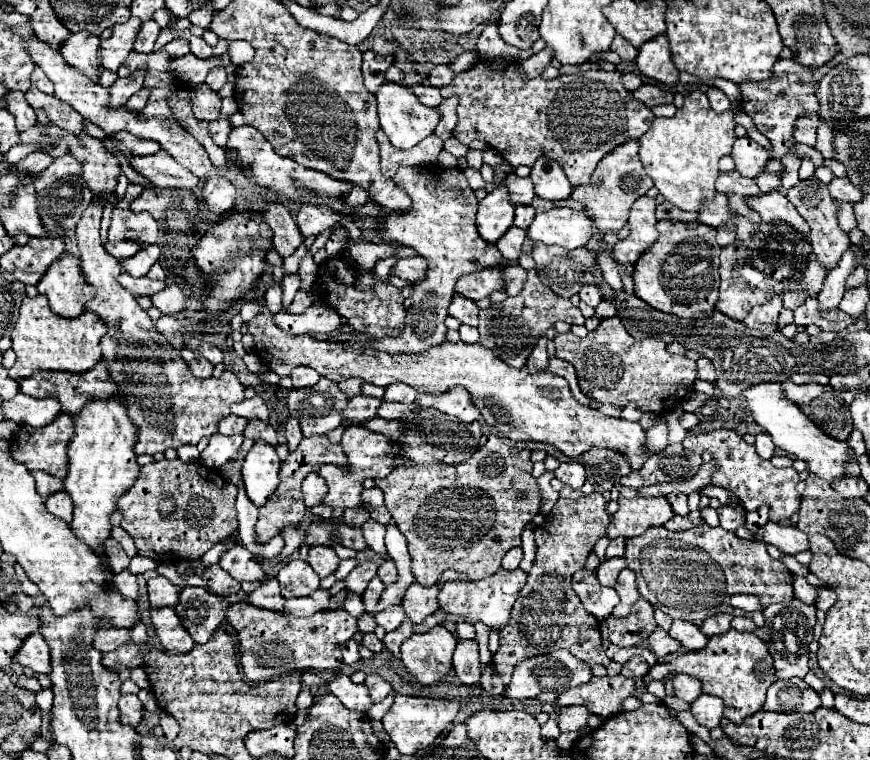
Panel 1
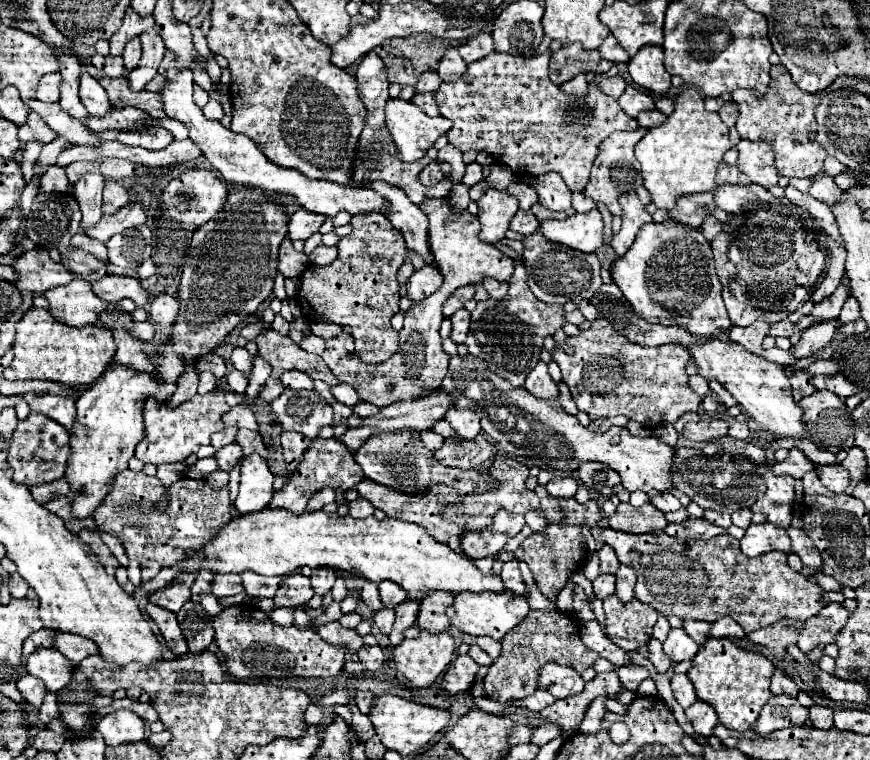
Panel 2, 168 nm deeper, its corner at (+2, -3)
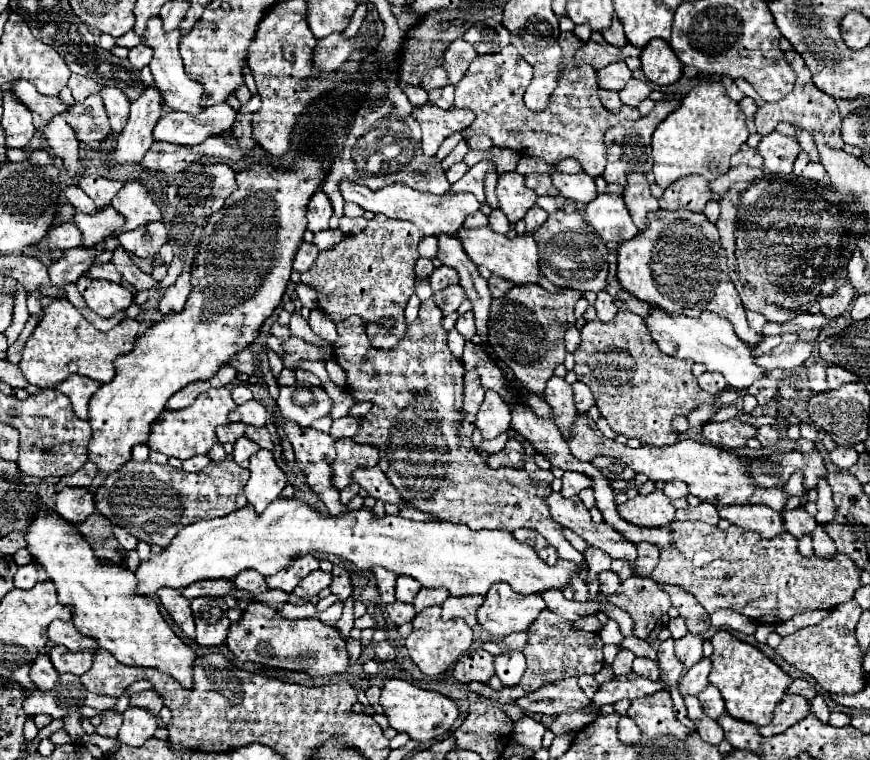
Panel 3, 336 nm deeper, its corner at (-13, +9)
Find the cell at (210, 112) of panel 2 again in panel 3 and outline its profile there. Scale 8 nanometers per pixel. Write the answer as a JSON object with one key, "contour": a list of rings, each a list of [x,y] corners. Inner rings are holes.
{"contour":[[[227,103],[207,107],[199,115],[183,115],[183,113],[167,111],[157,121],[153,135],[155,135],[155,141],[193,147],[203,143],[207,137],[217,135],[227,127],[231,127],[235,121],[235,115],[237,113]]]}

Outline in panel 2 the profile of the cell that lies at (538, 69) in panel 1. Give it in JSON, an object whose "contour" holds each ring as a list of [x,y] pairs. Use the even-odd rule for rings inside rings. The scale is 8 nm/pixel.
{"contour":[[[578,43],[564,45],[560,51],[552,53],[550,57],[550,81],[560,85],[580,71],[584,73],[606,73],[612,67],[606,59],[600,57],[598,51],[586,51]]]}

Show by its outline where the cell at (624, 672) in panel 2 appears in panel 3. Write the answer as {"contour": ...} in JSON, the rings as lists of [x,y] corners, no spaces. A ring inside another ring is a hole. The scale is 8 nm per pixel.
{"contour":[[[637,657],[637,659],[633,661],[633,673],[637,673],[639,677],[653,679],[653,681],[657,681],[657,679],[659,679],[657,663],[653,663],[651,659],[645,659],[645,657]]]}

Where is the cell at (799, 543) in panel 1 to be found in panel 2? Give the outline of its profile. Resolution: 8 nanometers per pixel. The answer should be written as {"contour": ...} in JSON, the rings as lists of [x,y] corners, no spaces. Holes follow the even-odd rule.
{"contour":[[[762,523],[746,529],[746,535],[740,539],[740,547],[746,557],[756,557],[768,551],[790,553],[790,539],[786,529],[776,529],[770,523]]]}

